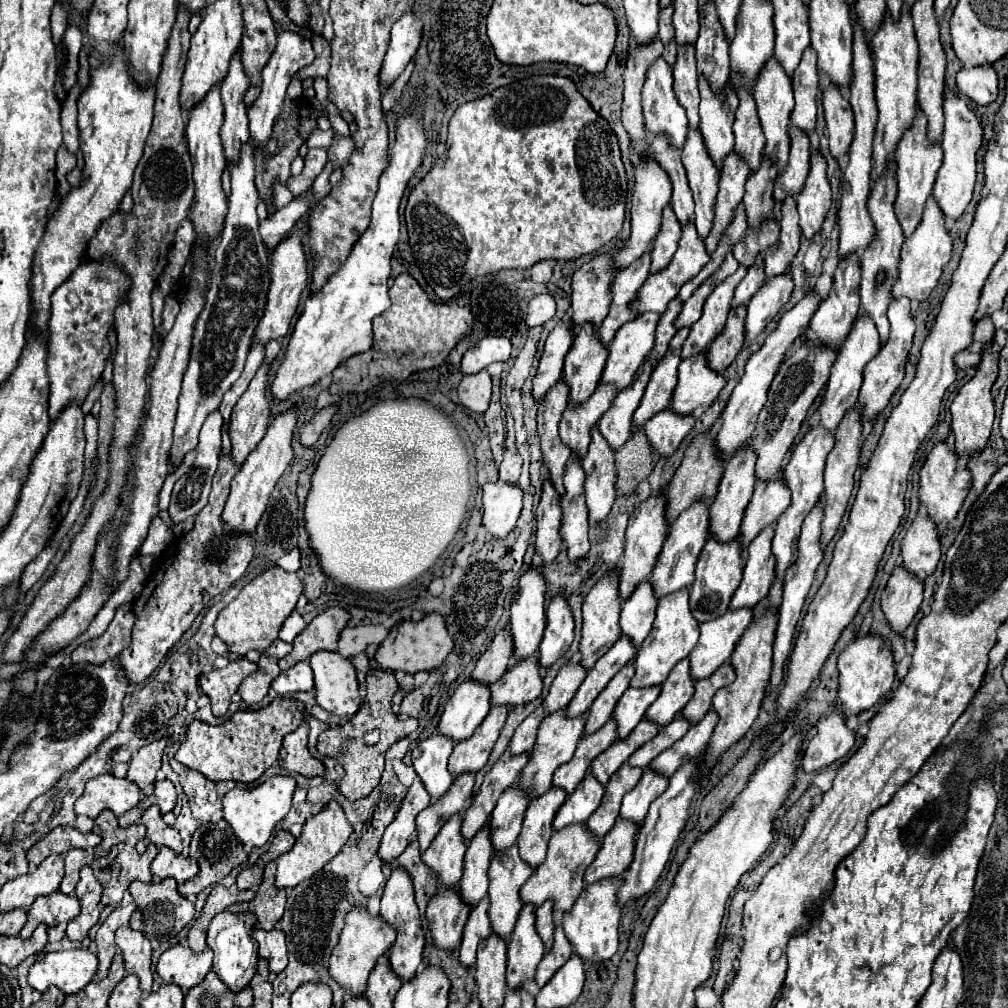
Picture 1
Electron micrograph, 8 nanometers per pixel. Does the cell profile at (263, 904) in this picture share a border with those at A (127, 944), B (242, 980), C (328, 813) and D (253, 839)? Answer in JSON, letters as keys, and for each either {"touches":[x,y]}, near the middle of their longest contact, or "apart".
{"A":"apart","B":{"touches":[245,912]},"C":{"touches":[274,878]},"D":"apart"}

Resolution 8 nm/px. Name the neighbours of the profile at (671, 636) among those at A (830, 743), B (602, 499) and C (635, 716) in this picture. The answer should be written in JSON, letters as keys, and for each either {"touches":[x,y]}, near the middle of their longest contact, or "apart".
{"A":"apart","B":"apart","C":{"touches":[644,687]}}

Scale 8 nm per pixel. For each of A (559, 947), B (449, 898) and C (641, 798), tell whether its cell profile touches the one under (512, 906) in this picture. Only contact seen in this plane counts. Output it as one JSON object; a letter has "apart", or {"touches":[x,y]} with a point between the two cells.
{"A":"apart","B":"apart","C":"apart"}

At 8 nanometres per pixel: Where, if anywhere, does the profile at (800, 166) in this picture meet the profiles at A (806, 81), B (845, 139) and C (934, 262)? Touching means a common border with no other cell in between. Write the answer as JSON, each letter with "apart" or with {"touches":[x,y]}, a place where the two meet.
{"A":{"touches":[798,129]},"B":"apart","C":"apart"}

